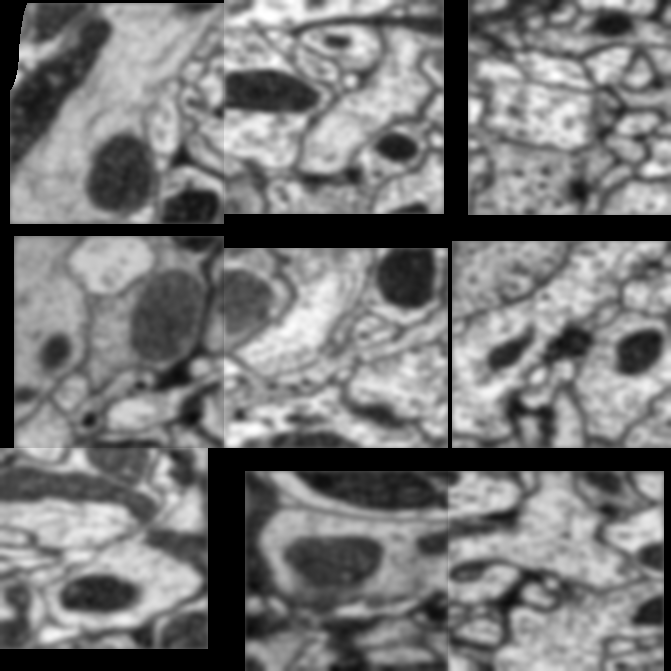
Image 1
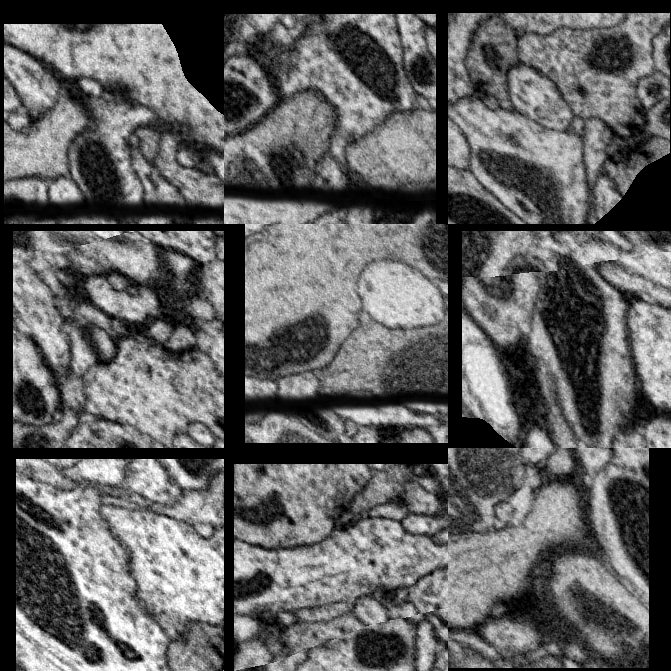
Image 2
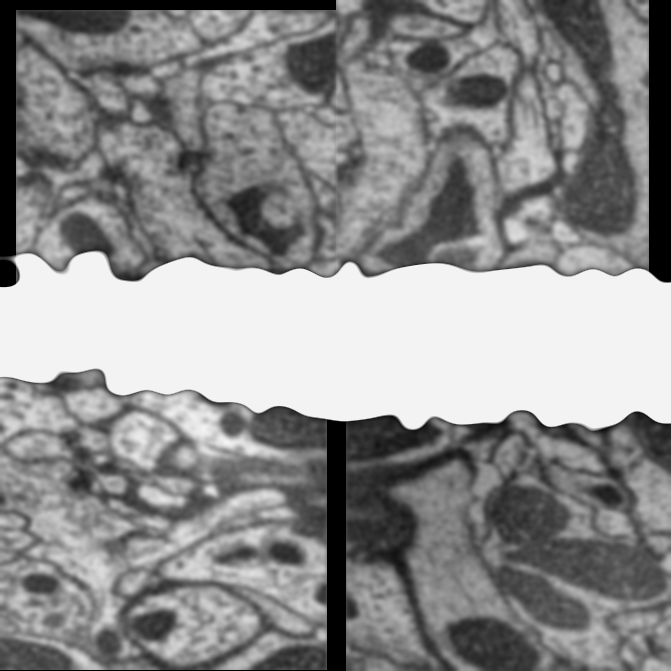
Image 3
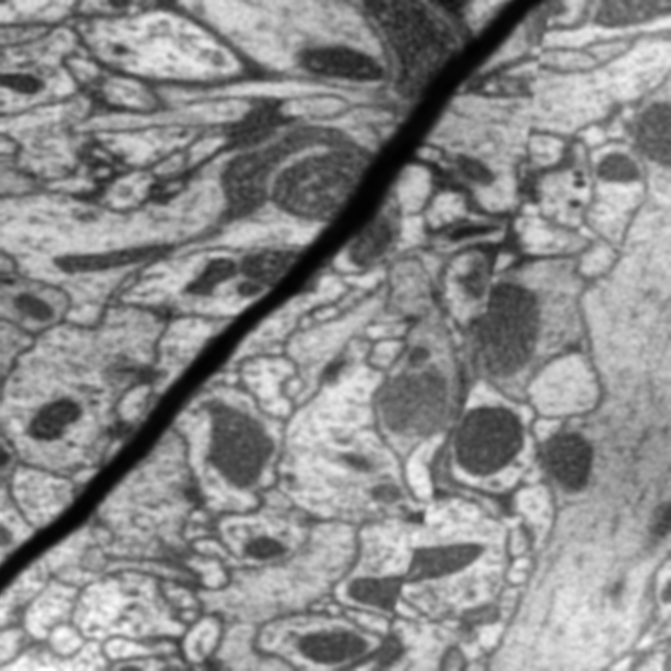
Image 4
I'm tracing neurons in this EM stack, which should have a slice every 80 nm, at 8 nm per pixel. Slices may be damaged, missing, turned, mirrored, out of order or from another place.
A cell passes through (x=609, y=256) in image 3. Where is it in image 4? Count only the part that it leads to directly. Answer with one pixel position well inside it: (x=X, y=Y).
(x=565, y=385)

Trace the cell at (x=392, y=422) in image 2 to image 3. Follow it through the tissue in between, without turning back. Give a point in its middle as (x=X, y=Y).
(x=565, y=450)

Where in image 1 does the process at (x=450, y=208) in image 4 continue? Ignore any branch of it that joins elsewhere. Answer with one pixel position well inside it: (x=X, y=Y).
(x=187, y=447)

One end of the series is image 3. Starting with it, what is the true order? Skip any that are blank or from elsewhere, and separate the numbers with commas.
3, 2, 1, 4

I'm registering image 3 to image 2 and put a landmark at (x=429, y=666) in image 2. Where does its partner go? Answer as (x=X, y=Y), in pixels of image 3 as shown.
(x=40, y=220)

